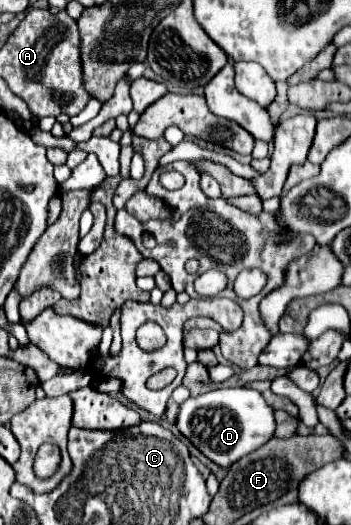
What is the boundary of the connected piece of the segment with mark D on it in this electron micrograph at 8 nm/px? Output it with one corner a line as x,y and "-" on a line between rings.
249,387
217,389
199,397
189,397
181,403
175,425
205,457
221,467
231,467
237,459
267,443
275,431
273,409
259,391

